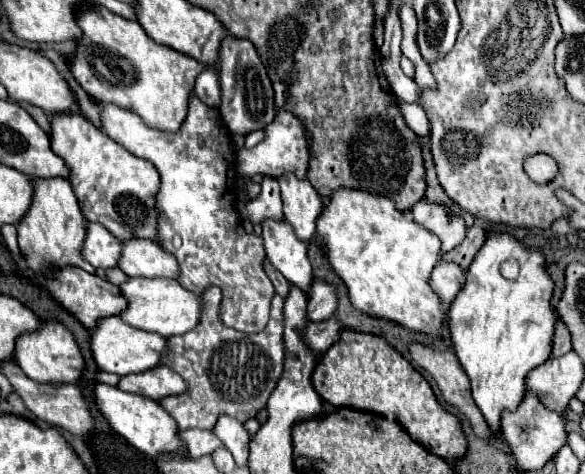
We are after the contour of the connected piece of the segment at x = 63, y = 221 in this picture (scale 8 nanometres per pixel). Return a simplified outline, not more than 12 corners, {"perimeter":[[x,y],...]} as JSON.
{"perimeter":[[32,178],[16,224],[30,268],[96,268],[78,254],[86,220],[66,178]]}

